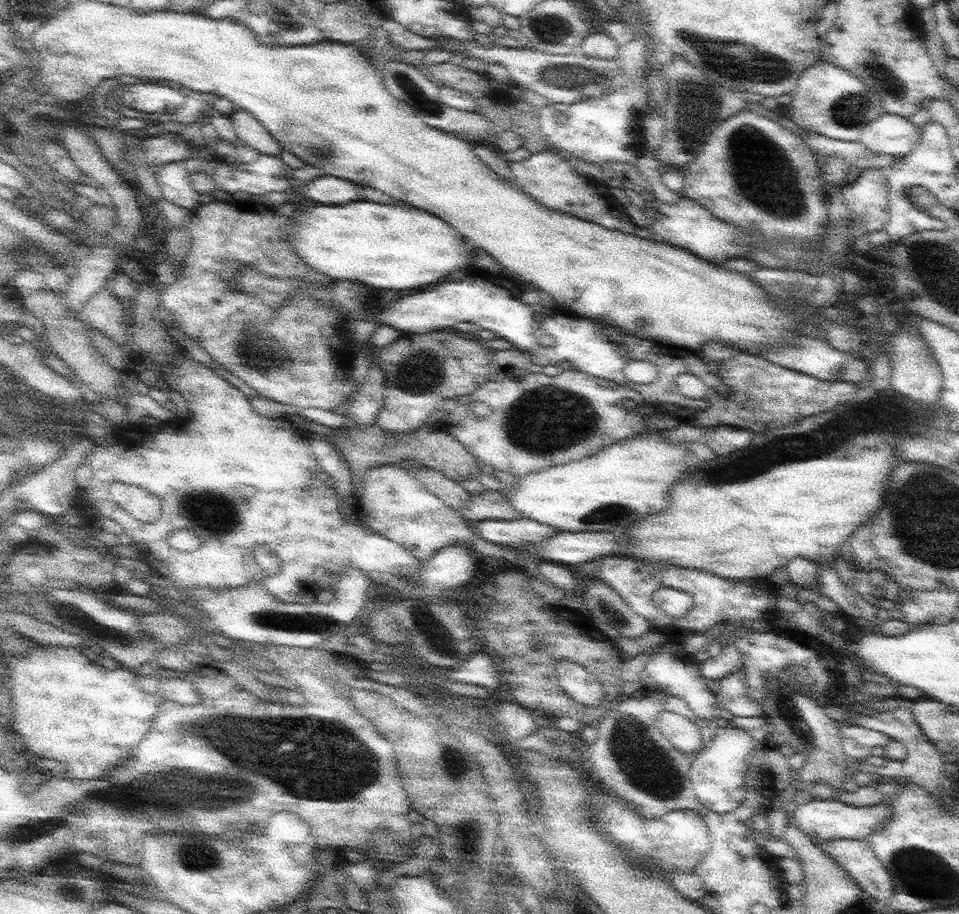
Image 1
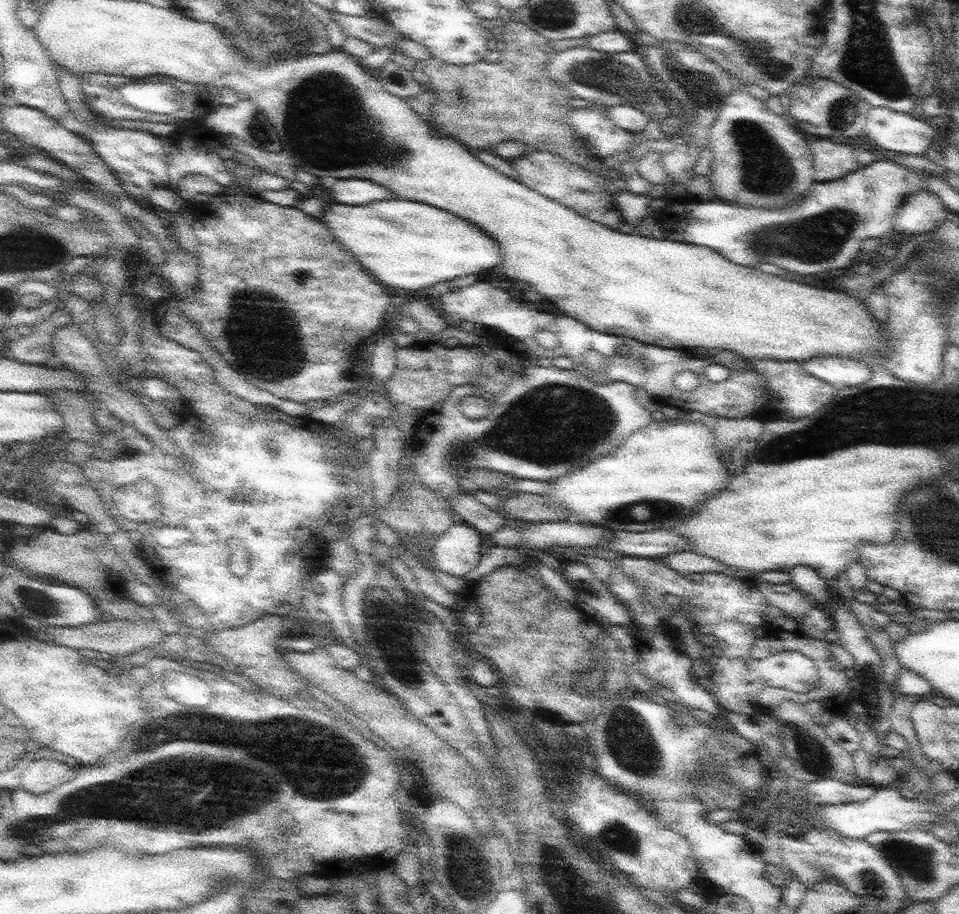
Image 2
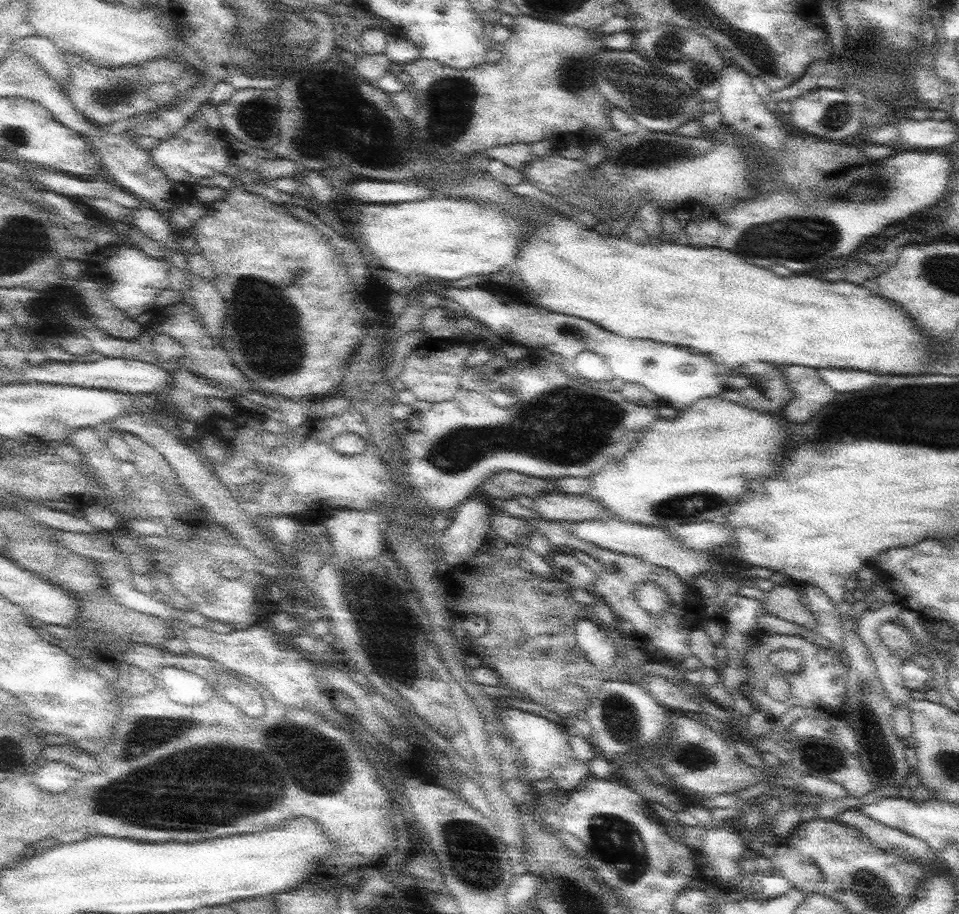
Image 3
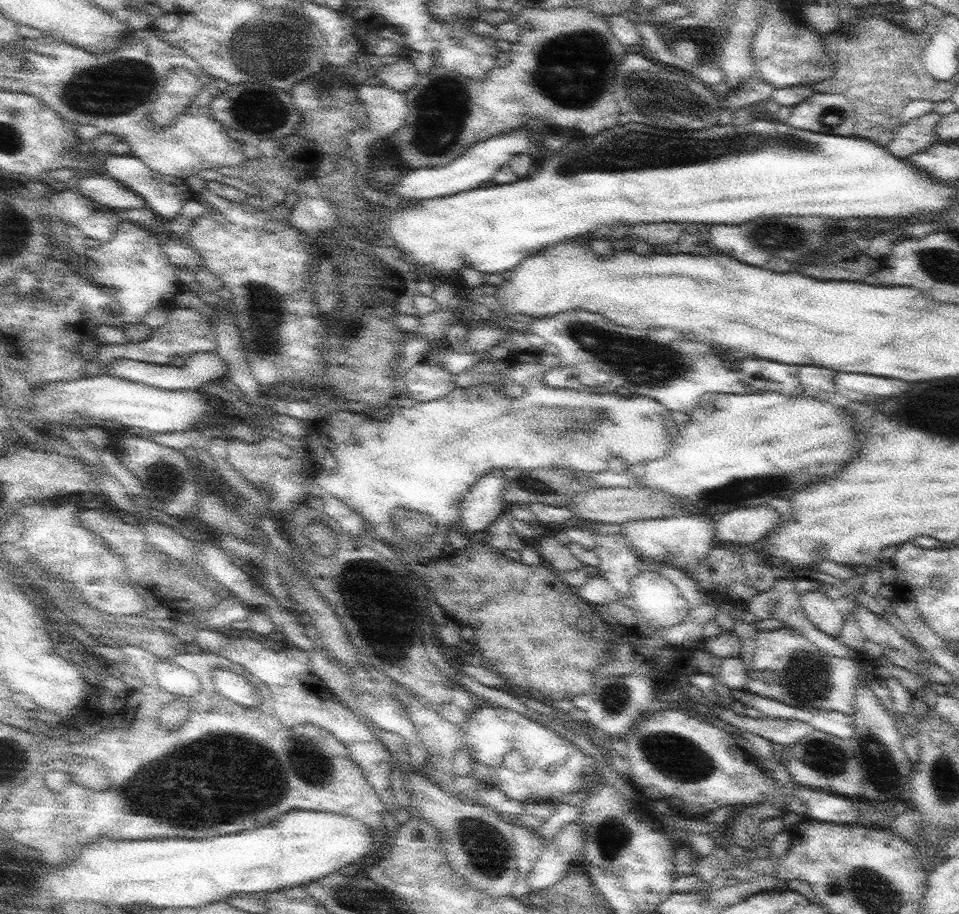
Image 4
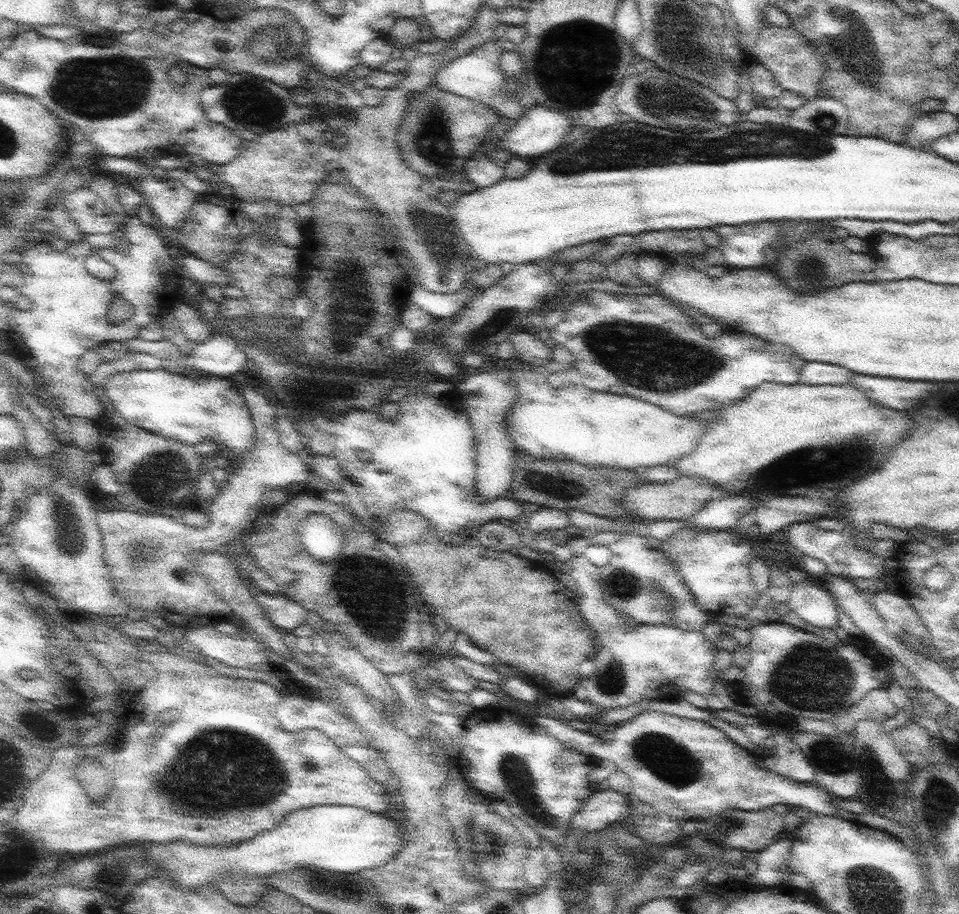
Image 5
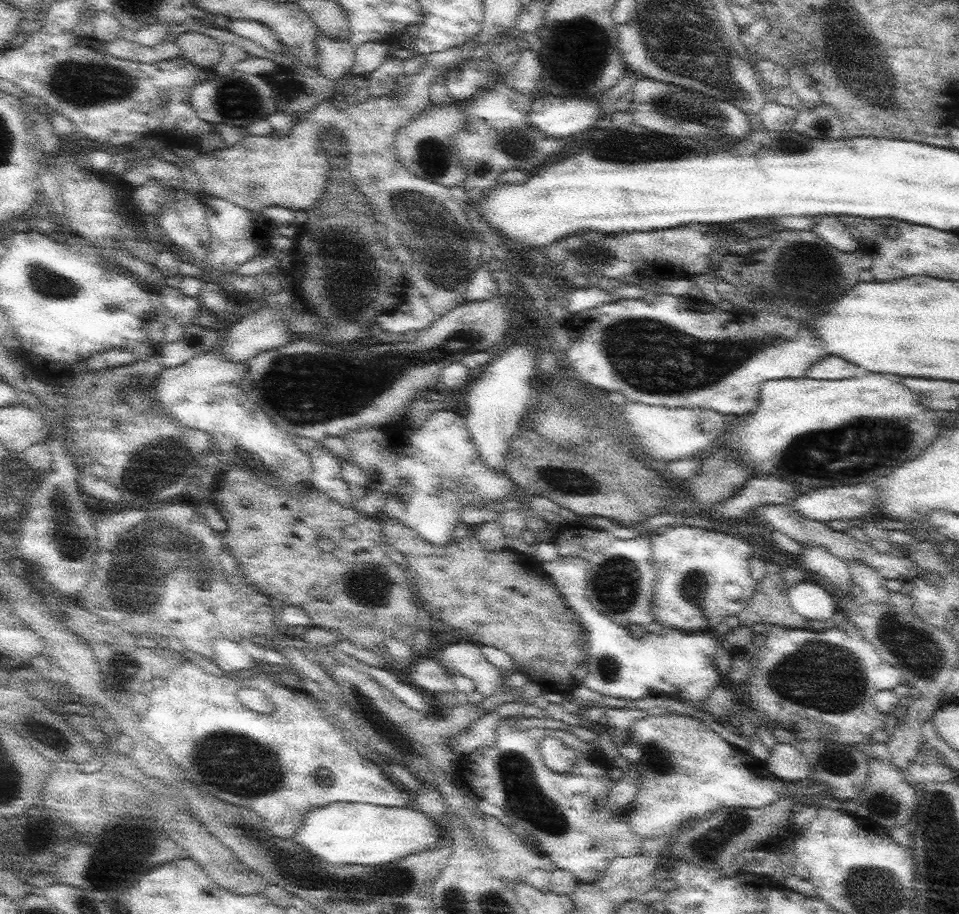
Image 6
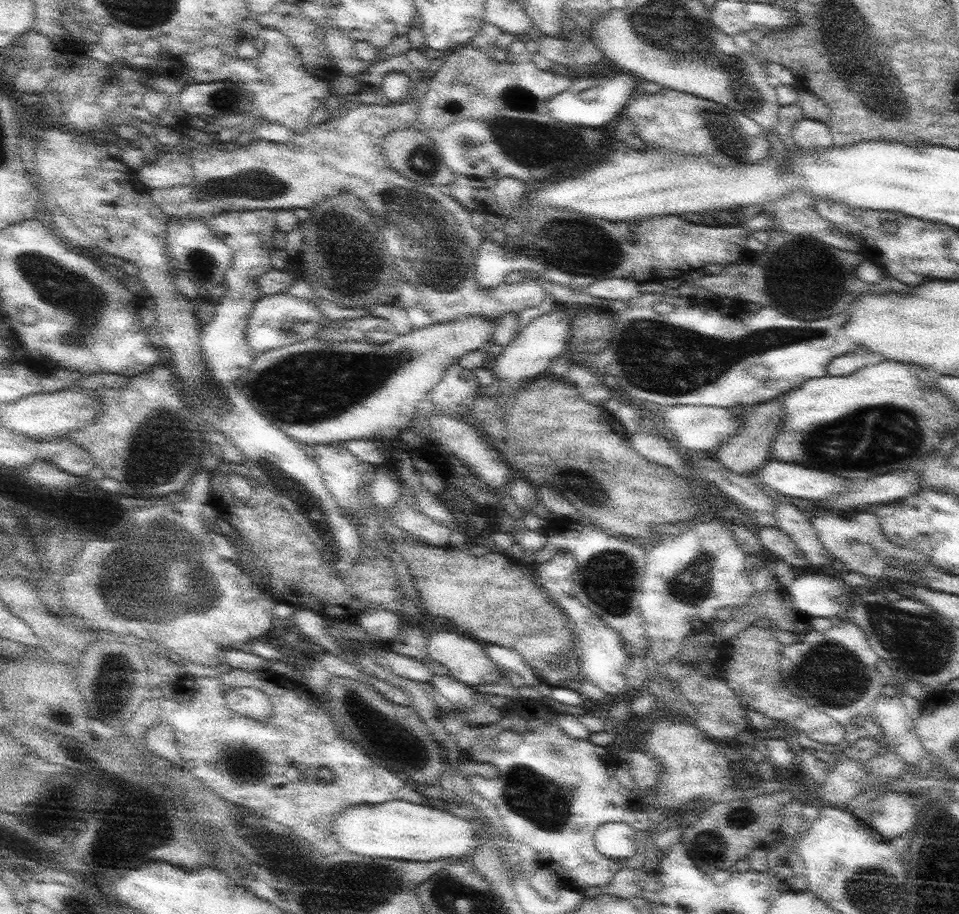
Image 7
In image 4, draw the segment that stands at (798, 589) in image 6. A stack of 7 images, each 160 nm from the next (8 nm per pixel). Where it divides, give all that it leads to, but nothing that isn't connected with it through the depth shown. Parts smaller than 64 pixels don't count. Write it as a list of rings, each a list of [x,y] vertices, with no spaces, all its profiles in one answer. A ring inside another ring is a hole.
[[[812,590],[801,594],[801,603],[810,622],[827,635],[839,638],[845,612],[838,610],[835,600],[818,590]]]

